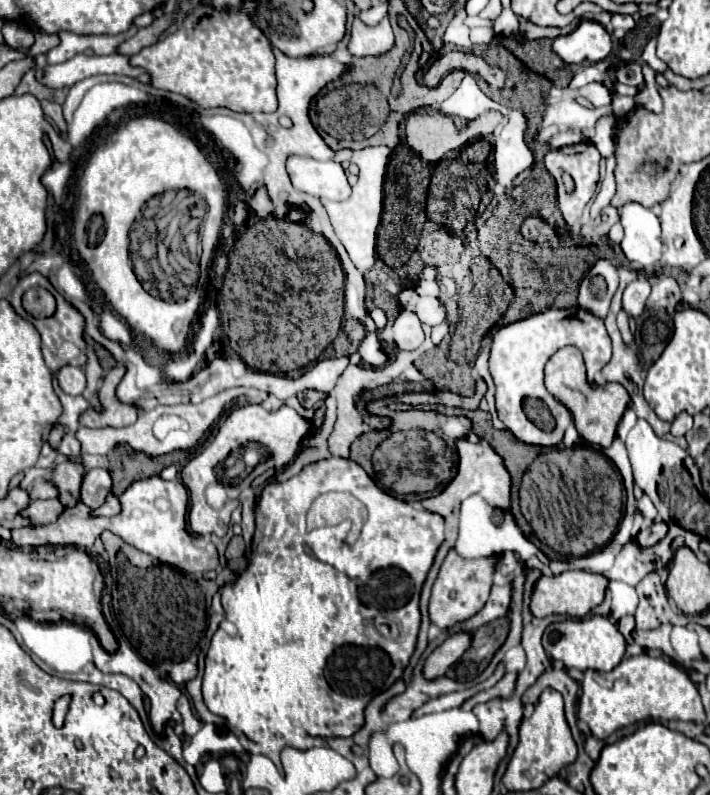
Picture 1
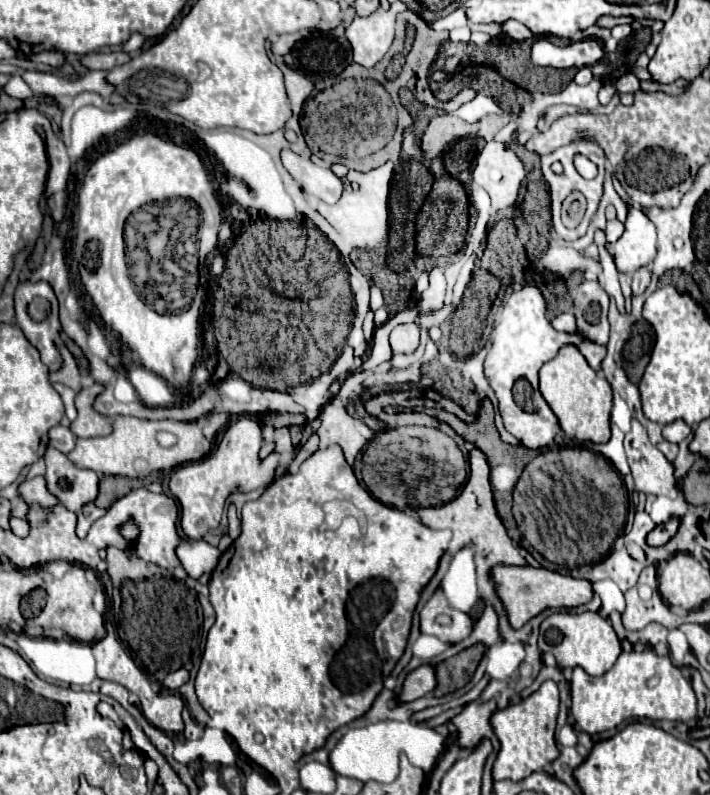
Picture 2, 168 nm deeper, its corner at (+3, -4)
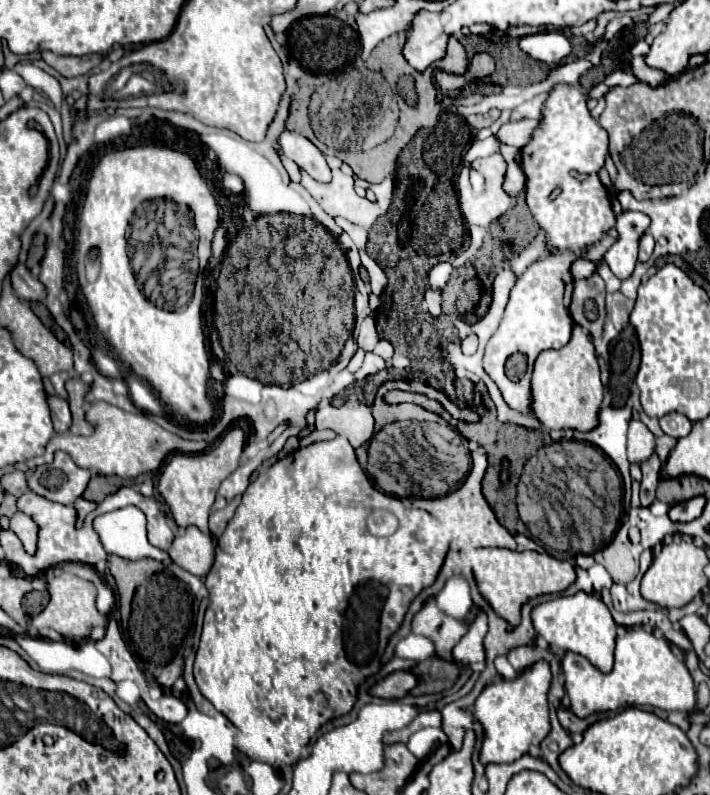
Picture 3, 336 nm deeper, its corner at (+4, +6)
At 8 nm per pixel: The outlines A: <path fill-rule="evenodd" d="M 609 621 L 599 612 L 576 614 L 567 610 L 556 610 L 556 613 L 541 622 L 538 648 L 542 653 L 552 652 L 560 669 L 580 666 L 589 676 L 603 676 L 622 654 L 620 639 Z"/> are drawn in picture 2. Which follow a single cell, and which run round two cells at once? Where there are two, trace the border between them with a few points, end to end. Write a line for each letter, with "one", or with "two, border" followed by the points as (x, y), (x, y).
A: one

